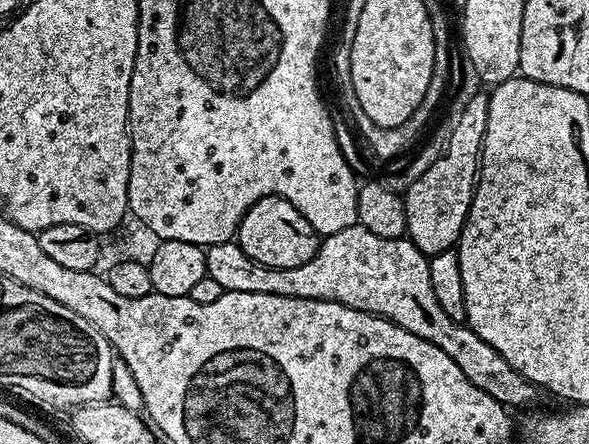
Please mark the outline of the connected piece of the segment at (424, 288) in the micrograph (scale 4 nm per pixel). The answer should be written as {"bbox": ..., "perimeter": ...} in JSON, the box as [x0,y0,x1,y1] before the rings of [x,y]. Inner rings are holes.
{"bbox":[206,223,542,408],"perimeter":[[[355,223],[346,229],[338,229],[338,233],[323,236],[314,257],[310,257],[306,265],[290,269],[254,261],[236,241],[213,243],[206,254],[207,278],[218,281],[225,292],[274,293],[278,297],[334,301],[350,309],[381,315],[406,329],[406,333],[414,333],[414,337],[422,337],[422,341],[438,345],[438,349],[442,349],[442,353],[446,353],[446,357],[451,357],[454,365],[462,369],[467,380],[478,385],[482,393],[490,393],[494,401],[506,408],[531,408],[535,404],[532,402],[542,395],[541,388],[522,377],[522,373],[518,373],[518,369],[514,369],[514,365],[510,365],[510,361],[506,361],[494,345],[486,345],[486,341],[482,341],[482,337],[478,337],[471,327],[446,317],[442,305],[438,305],[438,297],[434,297],[429,256],[423,255],[407,237],[378,237],[378,233],[370,233],[370,229]]]}

